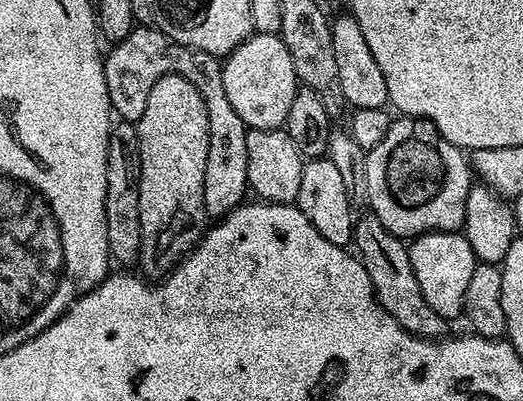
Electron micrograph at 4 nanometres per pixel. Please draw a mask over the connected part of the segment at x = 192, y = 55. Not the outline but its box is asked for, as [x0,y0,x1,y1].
[103,25,250,217]

